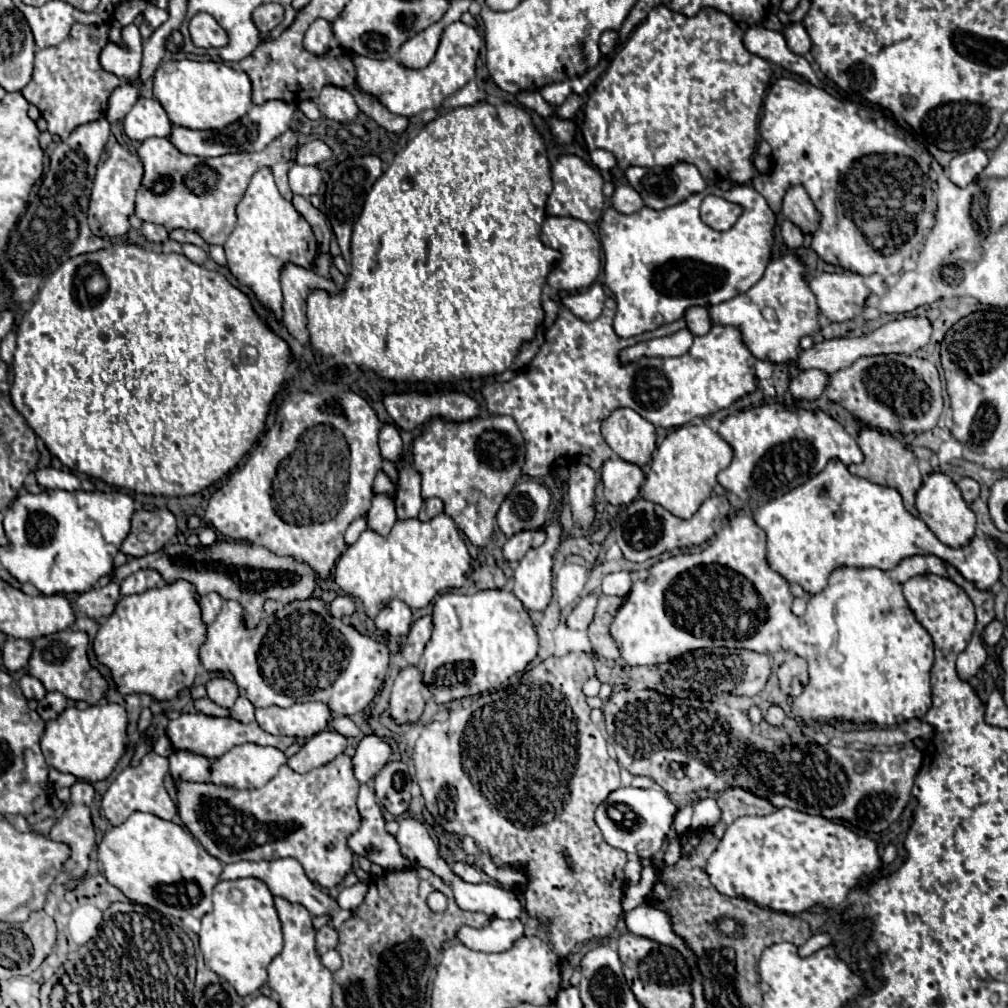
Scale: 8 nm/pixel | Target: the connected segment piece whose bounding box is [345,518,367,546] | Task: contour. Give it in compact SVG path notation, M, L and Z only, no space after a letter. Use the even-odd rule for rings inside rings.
M357 518L357 520L347 528L347 532L345 532L345 544L351 546L365 528L367 528L367 520L365 520L365 518Z

